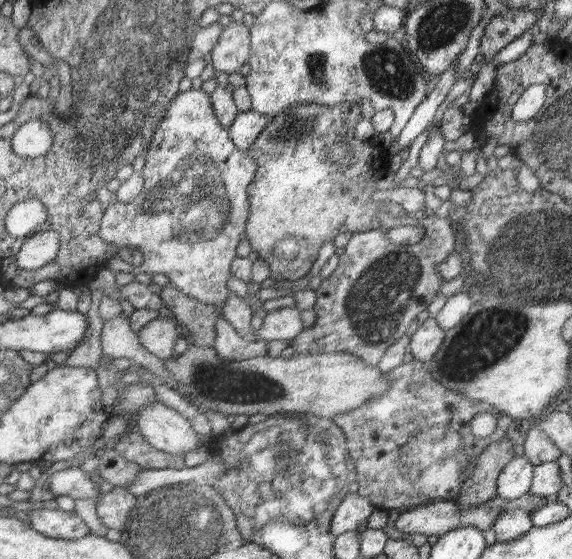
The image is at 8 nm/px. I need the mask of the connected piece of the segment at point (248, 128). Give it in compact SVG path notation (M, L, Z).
M253 110L241 111L235 117L234 123L228 128L228 131L237 147L247 151L271 121L272 116L262 115Z

